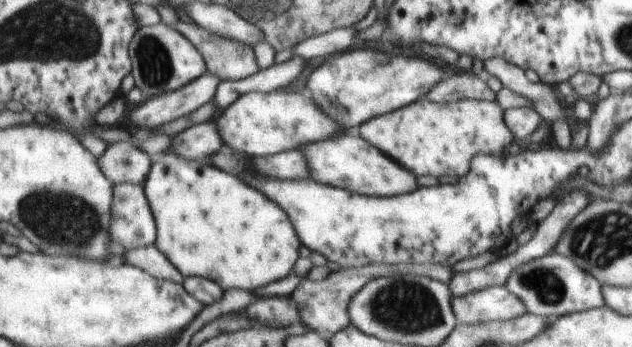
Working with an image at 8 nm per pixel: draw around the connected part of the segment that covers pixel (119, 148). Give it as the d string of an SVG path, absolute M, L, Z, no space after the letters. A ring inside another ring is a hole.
M123 139L107 149L107 153L99 159L99 165L115 185L129 182L143 186L154 160L142 148L137 149L133 139Z

